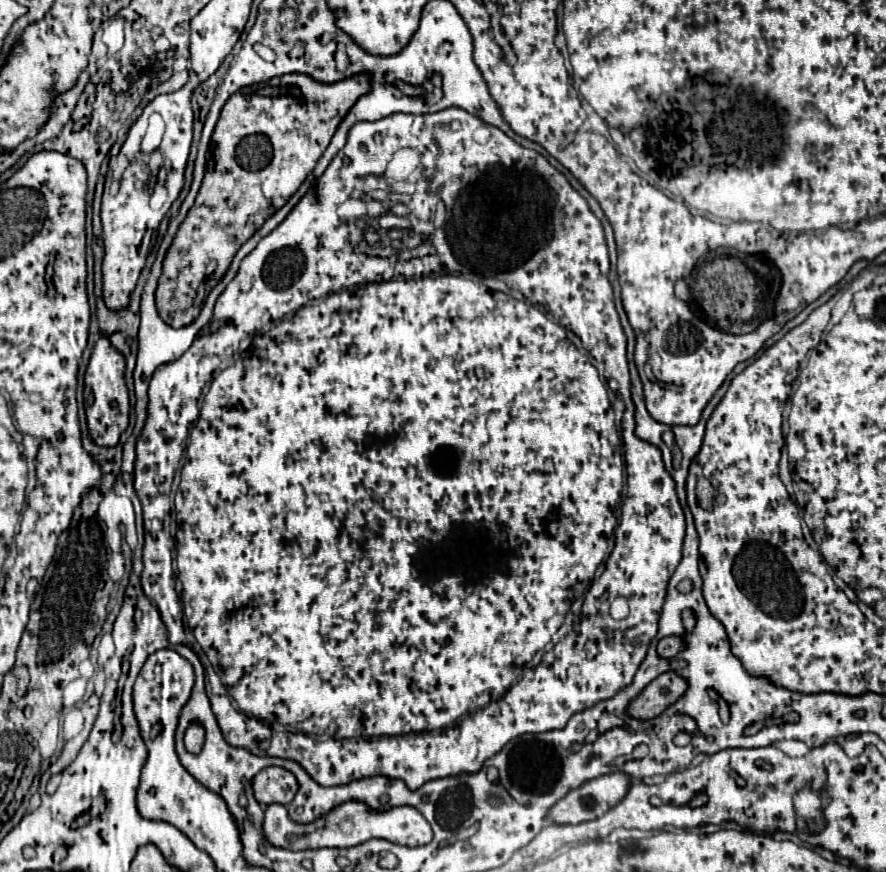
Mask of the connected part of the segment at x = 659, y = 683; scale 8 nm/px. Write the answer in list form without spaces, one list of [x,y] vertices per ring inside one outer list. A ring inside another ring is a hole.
[[[664,672],[652,680],[628,706],[628,714],[638,720],[650,720],[660,716],[670,704],[686,694],[688,682],[676,672]]]

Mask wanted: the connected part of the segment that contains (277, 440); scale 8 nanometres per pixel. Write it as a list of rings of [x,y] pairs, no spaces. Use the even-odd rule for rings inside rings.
[[[446,108],[446,110],[440,110],[440,112],[434,112],[434,114],[418,114],[418,116],[414,116],[414,114],[392,114],[392,116],[386,116],[386,118],[382,118],[382,120],[376,120],[376,122],[358,122],[358,124],[354,124],[354,126],[352,126],[352,130],[350,130],[350,134],[348,134],[348,142],[346,142],[346,146],[344,146],[344,148],[342,148],[342,150],[340,150],[340,152],[338,152],[338,154],[336,154],[336,156],[334,156],[334,160],[332,160],[332,162],[330,162],[330,166],[328,166],[328,168],[326,168],[326,172],[324,172],[324,174],[322,174],[322,176],[320,176],[320,178],[318,178],[318,180],[316,180],[316,184],[314,184],[314,188],[312,188],[312,190],[308,190],[308,192],[306,192],[306,194],[304,194],[304,198],[302,198],[302,200],[300,200],[300,202],[298,202],[298,204],[296,204],[296,206],[294,206],[294,208],[292,208],[292,212],[290,212],[290,214],[288,214],[288,216],[286,216],[286,218],[284,218],[284,220],[282,220],[282,222],[280,222],[280,224],[278,224],[278,226],[276,226],[276,228],[274,228],[274,230],[272,230],[272,232],[270,232],[270,234],[268,234],[268,236],[264,236],[264,238],[262,238],[262,240],[260,240],[260,242],[258,242],[258,246],[256,246],[256,248],[254,248],[254,250],[252,250],[252,252],[250,252],[250,254],[248,254],[248,256],[246,256],[246,258],[244,258],[244,260],[242,260],[242,264],[240,264],[240,270],[238,270],[238,274],[236,274],[236,276],[234,276],[234,280],[232,280],[232,282],[230,282],[230,284],[228,284],[228,286],[226,286],[226,290],[224,290],[224,292],[222,292],[222,294],[220,294],[220,296],[218,296],[218,300],[216,300],[216,308],[214,308],[214,316],[212,316],[212,320],[210,320],[210,322],[208,322],[208,324],[206,324],[206,328],[202,328],[202,332],[198,332],[198,336],[196,336],[196,338],[194,338],[194,344],[192,344],[192,346],[190,346],[190,348],[188,348],[188,350],[186,350],[186,352],[184,352],[184,354],[182,354],[182,356],[180,356],[180,358],[178,358],[178,360],[174,360],[174,362],[170,362],[170,364],[164,364],[164,366],[162,366],[162,368],[158,368],[158,372],[154,372],[154,376],[152,376],[152,380],[150,380],[150,388],[148,388],[148,396],[150,396],[150,402],[148,402],[148,418],[146,418],[146,424],[144,424],[144,428],[142,428],[142,436],[140,436],[140,438],[138,438],[138,444],[136,444],[136,462],[134,462],[134,488],[136,488],[136,494],[138,494],[138,498],[140,498],[140,502],[142,502],[142,511],[143,511],[143,524],[144,524],[144,530],[146,530],[146,542],[144,542],[144,547],[143,547],[143,552],[142,552],[142,559],[143,559],[143,571],[142,571],[142,590],[144,590],[144,594],[146,594],[146,596],[148,596],[148,598],[150,598],[150,600],[152,600],[152,604],[154,604],[154,606],[156,606],[156,608],[158,608],[158,612],[160,612],[160,616],[162,616],[162,622],[164,622],[164,624],[166,624],[166,630],[168,630],[168,640],[170,640],[170,644],[182,644],[182,643],[183,643],[183,642],[184,642],[184,641],[185,641],[185,632],[184,632],[184,625],[183,625],[183,622],[182,622],[182,621],[184,621],[184,614],[186,614],[186,618],[188,618],[188,626],[190,626],[190,630],[192,630],[192,634],[194,634],[194,638],[196,638],[196,640],[198,640],[198,644],[200,644],[200,646],[202,646],[202,649],[201,649],[201,648],[200,648],[200,647],[199,647],[199,645],[198,645],[198,644],[197,644],[197,643],[196,643],[196,644],[195,644],[195,646],[194,646],[194,651],[195,651],[195,652],[196,652],[196,654],[197,654],[197,655],[198,655],[198,657],[199,657],[199,658],[200,658],[200,660],[203,660],[203,656],[206,656],[206,654],[208,654],[208,658],[210,658],[210,662],[212,662],[212,666],[214,666],[214,670],[216,670],[216,674],[218,674],[218,676],[220,676],[220,680],[222,680],[222,684],[224,684],[224,686],[226,686],[226,690],[228,690],[228,696],[230,696],[230,698],[232,698],[232,700],[234,700],[234,702],[236,702],[236,704],[238,704],[238,708],[240,708],[240,710],[242,710],[242,712],[240,712],[240,710],[236,710],[236,708],[234,708],[234,704],[230,704],[230,698],[228,698],[228,696],[214,696],[214,694],[212,694],[212,692],[210,692],[210,684],[208,684],[208,698],[210,698],[210,704],[212,704],[212,710],[214,710],[214,714],[216,714],[216,720],[218,720],[218,724],[220,724],[220,728],[222,728],[222,734],[224,734],[224,740],[226,740],[226,742],[228,742],[228,744],[230,744],[230,746],[234,746],[234,748],[246,748],[246,750],[250,750],[250,752],[254,752],[254,754],[256,754],[256,756],[278,756],[278,758],[288,758],[288,760],[294,760],[294,762],[298,762],[298,764],[302,764],[302,768],[306,768],[306,772],[308,772],[308,776],[310,776],[310,778],[312,778],[312,780],[314,780],[314,782],[318,782],[318,784],[322,784],[322,786],[338,786],[338,784],[350,784],[350,780],[362,780],[362,776],[390,776],[390,778],[398,778],[398,780],[404,780],[404,782],[406,782],[406,786],[408,786],[408,788],[410,788],[410,790],[414,790],[414,788],[420,788],[420,786],[422,786],[422,784],[426,784],[426,780],[436,780],[436,778],[446,778],[446,776],[458,776],[458,774],[462,774],[462,772],[468,772],[468,774],[474,774],[474,772],[480,772],[480,768],[482,768],[482,764],[484,764],[484,762],[486,762],[486,760],[488,760],[488,758],[490,758],[490,756],[494,756],[494,754],[496,754],[496,752],[500,752],[500,750],[502,750],[502,746],[506,746],[506,744],[508,744],[508,742],[510,742],[510,740],[512,740],[512,738],[516,738],[516,736],[522,736],[522,734],[538,734],[538,732],[548,732],[548,730],[562,730],[562,728],[564,728],[564,726],[566,726],[566,722],[568,722],[568,720],[570,720],[570,718],[572,718],[572,716],[574,716],[574,714],[578,714],[578,712],[584,712],[584,710],[586,710],[586,708],[592,708],[592,706],[594,706],[594,704],[598,704],[598,702],[600,702],[600,700],[608,700],[608,698],[610,698],[610,696],[616,696],[616,694],[618,694],[618,692],[620,692],[620,690],[622,690],[622,688],[626,688],[626,686],[630,686],[630,684],[632,684],[632,680],[634,680],[634,674],[636,674],[636,670],[638,670],[638,664],[642,664],[642,660],[644,660],[644,658],[646,658],[646,650],[648,650],[648,644],[650,644],[650,640],[652,640],[652,638],[654,638],[654,636],[656,636],[656,630],[658,630],[658,620],[660,620],[660,612],[662,612],[662,604],[664,604],[664,598],[666,598],[666,584],[668,584],[668,580],[670,580],[670,576],[672,576],[672,574],[674,574],[674,570],[676,570],[676,568],[678,568],[678,564],[680,564],[680,560],[682,560],[682,540],[684,540],[684,512],[682,512],[682,508],[680,508],[680,502],[678,502],[678,496],[676,496],[676,484],[674,484],[674,480],[672,480],[672,476],[670,476],[670,474],[668,474],[668,472],[666,472],[666,468],[664,468],[664,464],[662,464],[662,454],[660,454],[660,452],[658,452],[658,448],[654,448],[654,446],[652,446],[652,444],[648,444],[648,442],[644,442],[644,440],[640,440],[640,438],[636,438],[636,434],[634,434],[634,404],[632,404],[632,398],[630,398],[630,374],[628,374],[628,360],[626,360],[626,336],[624,336],[624,330],[622,330],[622,326],[620,326],[620,318],[618,318],[618,312],[616,312],[616,308],[614,308],[614,296],[612,296],[612,286],[610,286],[610,282],[608,282],[608,272],[610,272],[610,258],[608,258],[608,248],[606,248],[606,238],[604,238],[604,230],[602,230],[602,224],[600,224],[600,220],[598,220],[598,218],[596,218],[596,216],[594,216],[594,214],[592,214],[592,212],[590,212],[590,208],[588,208],[588,202],[586,202],[586,200],[584,200],[584,198],[582,198],[582,196],[580,196],[580,194],[578,194],[578,192],[576,192],[576,190],[574,190],[574,188],[572,188],[572,186],[570,186],[570,184],[568,184],[568,180],[566,180],[566,178],[564,178],[564,176],[562,176],[562,174],[560,174],[560,172],[558,172],[558,170],[556,170],[556,168],[554,168],[554,166],[550,166],[550,162],[548,162],[548,160],[546,160],[546,158],[544,158],[544,156],[540,156],[540,154],[538,154],[538,152],[534,152],[534,150],[528,150],[528,148],[522,148],[522,146],[520,146],[520,144],[516,144],[516,142],[514,142],[514,140],[512,140],[512,138],[508,138],[508,136],[506,136],[506,134],[504,134],[504,132],[500,132],[500,130],[498,130],[498,128],[494,128],[494,126],[490,126],[490,125],[488,125],[488,124],[484,124],[484,122],[482,122],[482,120],[480,120],[480,118],[476,118],[476,116],[472,116],[472,114],[468,114],[468,112],[464,112],[464,110],[462,110],[462,108]],[[450,122],[460,122],[460,128],[458,128],[458,130],[452,130],[452,128],[450,128]],[[400,148],[412,148],[412,150],[416,150],[416,152],[418,152],[418,154],[420,154],[420,172],[422,172],[422,176],[418,176],[418,178],[416,178],[416,180],[418,180],[418,190],[416,190],[416,192],[414,192],[414,194],[412,194],[412,202],[410,202],[410,204],[408,204],[408,206],[410,206],[410,210],[412,210],[412,214],[410,214],[410,220],[412,220],[412,228],[410,228],[410,230],[408,230],[408,232],[404,232],[404,242],[406,242],[406,244],[408,244],[408,246],[418,246],[418,244],[422,244],[422,240],[424,240],[424,234],[426,234],[426,236],[430,236],[430,234],[434,234],[434,244],[436,244],[436,242],[438,242],[438,238],[436,238],[436,228],[434,228],[434,214],[436,214],[436,204],[438,204],[438,200],[442,200],[442,198],[444,198],[444,194],[450,194],[450,196],[454,196],[454,194],[456,194],[456,196],[454,196],[454,200],[446,200],[446,202],[450,202],[450,204],[446,204],[446,220],[450,220],[450,232],[448,232],[448,224],[446,224],[446,238],[448,238],[448,242],[450,242],[450,248],[452,248],[452,254],[454,254],[454,258],[452,258],[452,262],[454,262],[454,264],[452,264],[452,266],[456,266],[456,270],[460,270],[460,272],[468,272],[468,270],[472,270],[472,272],[474,272],[474,274],[475,274],[475,275],[476,275],[476,274],[478,274],[478,276],[477,276],[477,275],[476,275],[476,276],[475,276],[475,278],[474,278],[474,277],[472,277],[472,276],[464,276],[464,275],[458,275],[458,276],[456,276],[456,275],[451,275],[451,274],[443,274],[443,275],[440,275],[440,274],[438,274],[438,275],[433,275],[433,276],[432,276],[432,275],[429,275],[429,276],[416,276],[416,278],[404,278],[404,280],[380,280],[380,282],[378,282],[378,284],[366,284],[366,276],[372,276],[372,262],[364,262],[364,260],[372,260],[372,258],[364,258],[364,256],[358,256],[358,254],[354,254],[354,250],[352,250],[352,248],[350,248],[350,244],[354,244],[354,242],[356,242],[356,238],[358,238],[358,242],[360,242],[360,240],[362,240],[362,238],[364,238],[364,234],[366,234],[366,230],[356,230],[356,226],[354,226],[354,224],[352,224],[352,222],[342,222],[342,220],[340,220],[340,218],[338,218],[338,214],[336,214],[336,208],[338,208],[338,206],[340,206],[340,204],[342,204],[342,202],[346,202],[346,200],[348,200],[348,194],[350,194],[350,192],[352,192],[352,190],[354,190],[354,188],[356,188],[356,190],[364,190],[364,192],[370,192],[370,190],[376,190],[376,188],[382,188],[382,180],[384,180],[384,184],[386,184],[386,176],[384,176],[384,172],[386,172],[386,164],[388,164],[388,160],[392,160],[392,156],[394,156],[394,154],[396,154],[396,152],[398,152],[398,150],[400,150]],[[490,270],[492,270],[492,278],[498,278],[498,280],[504,280],[504,282],[506,282],[506,286],[508,286],[508,288],[512,288],[512,290],[520,290],[520,292],[522,292],[522,294],[524,294],[524,298],[528,298],[528,304],[526,304],[526,302],[522,302],[522,300],[516,300],[516,298],[512,298],[512,296],[510,296],[510,294],[504,294],[504,292],[498,292],[498,290],[490,290],[490,288],[488,288],[488,286],[486,286],[486,284],[484,284],[484,283],[483,283],[483,282],[482,282],[482,280],[481,280],[481,277],[479,277],[479,276],[484,276],[484,278],[488,278],[488,276],[490,276]],[[354,284],[366,284],[366,288],[358,288],[358,294],[356,294],[356,288],[354,288]],[[362,292],[366,292],[366,312],[362,312]],[[532,302],[542,302],[542,310],[540,310],[540,308],[538,308],[538,306],[534,306],[534,304],[532,304]],[[568,328],[572,328],[572,330],[574,330],[574,334],[576,334],[576,336],[578,336],[578,338],[580,338],[580,340],[582,340],[582,342],[586,342],[586,344],[588,344],[588,346],[586,346],[586,348],[588,348],[588,352],[590,352],[590,354],[592,354],[592,356],[594,356],[594,358],[596,358],[596,360],[600,360],[600,362],[602,362],[602,364],[604,364],[604,378],[606,378],[606,384],[608,384],[608,386],[610,386],[610,388],[612,388],[612,390],[614,390],[614,392],[618,392],[618,396],[620,396],[620,398],[624,398],[624,400],[626,400],[626,406],[628,406],[628,410],[626,410],[626,414],[624,414],[624,420],[622,420],[622,440],[624,440],[624,456],[622,456],[622,440],[620,440],[620,436],[618,436],[618,428],[616,428],[616,422],[614,422],[614,410],[612,410],[612,408],[610,408],[610,400],[608,400],[608,392],[606,392],[606,384],[604,384],[604,382],[602,382],[602,380],[600,380],[600,376],[598,376],[598,370],[596,370],[596,368],[594,368],[594,366],[592,366],[592,364],[590,364],[590,360],[588,360],[588,356],[586,356],[586,354],[584,354],[584,352],[580,352],[580,350],[578,350],[578,348],[576,348],[576,346],[574,346],[574,344],[572,344],[572,342],[570,342],[570,338],[568,338],[568,334],[566,334],[566,330],[568,330]],[[252,352],[254,352],[254,354],[256,354],[256,352],[258,352],[258,362],[256,362],[256,364],[248,364],[248,360],[246,360],[246,356],[252,356]],[[228,360],[230,360],[230,366],[226,366],[226,368],[224,368],[224,370],[222,370],[222,372],[220,372],[220,374],[218,374],[218,376],[216,376],[216,378],[214,378],[214,380],[212,380],[212,384],[210,384],[210,390],[208,390],[208,394],[206,394],[206,396],[204,396],[204,404],[202,404],[202,408],[200,408],[200,409],[199,409],[199,405],[198,405],[198,398],[200,398],[200,394],[202,394],[202,388],[204,388],[204,386],[206,386],[206,380],[210,380],[210,376],[212,376],[212,372],[214,372],[214,370],[216,370],[216,368],[218,368],[218,366],[220,366],[220,364],[222,364],[222,362],[228,362]],[[193,424],[194,424],[194,428],[192,428],[192,432],[190,432],[190,444],[188,444],[188,448],[186,448],[186,464],[184,464],[184,468],[182,468],[182,478],[180,478],[180,486],[178,486],[178,490],[176,490],[176,500],[174,500],[174,506],[176,506],[176,524],[178,524],[178,530],[176,530],[176,564],[178,564],[178,578],[180,578],[180,582],[182,582],[182,604],[184,604],[184,614],[183,614],[183,606],[182,606],[182,604],[180,604],[180,596],[179,596],[179,595],[178,595],[178,592],[177,592],[177,591],[176,591],[176,586],[175,586],[175,582],[176,582],[176,581],[175,581],[175,576],[174,576],[174,571],[173,571],[173,568],[172,568],[172,561],[173,561],[173,557],[172,557],[172,555],[173,555],[173,548],[172,548],[172,546],[174,546],[174,542],[172,542],[172,534],[170,534],[170,512],[171,512],[171,511],[172,511],[172,508],[173,508],[173,506],[172,506],[172,502],[171,502],[171,499],[170,499],[170,490],[172,490],[172,484],[173,484],[173,478],[174,478],[174,475],[175,475],[175,472],[176,472],[176,468],[178,468],[178,467],[180,467],[180,459],[181,459],[181,456],[182,456],[182,455],[183,455],[183,452],[184,452],[184,450],[185,450],[185,444],[186,444],[186,438],[188,438],[188,432],[189,432],[189,431],[190,431],[190,429],[191,429],[191,427],[192,427],[192,426],[193,426]],[[624,460],[626,460],[626,498],[624,498],[624,504],[622,504],[622,516],[620,516],[620,522],[618,522],[618,514],[616,514],[616,510],[618,510],[618,500],[622,500],[622,484],[624,484]],[[614,528],[616,528],[616,532],[614,532],[614,534],[616,534],[616,544],[614,544],[614,550],[612,550],[612,554],[610,554],[610,558],[608,558],[608,560],[606,560],[606,548],[608,548],[608,536],[610,536],[610,532],[612,532],[612,530],[614,530]],[[602,560],[606,560],[606,570],[604,570],[604,572],[602,572],[602,576],[600,576],[600,578],[598,578],[598,580],[596,580],[596,582],[594,582],[594,584],[592,584],[592,588],[590,588],[590,590],[588,590],[588,586],[590,586],[590,582],[592,582],[592,578],[594,578],[594,572],[596,572],[596,568],[598,568],[598,566],[600,566],[600,564],[602,564]],[[586,590],[588,590],[588,594],[586,594],[586,598],[584,598],[584,614],[580,614],[580,626],[578,626],[578,628],[580,628],[580,630],[582,630],[582,634],[580,634],[580,636],[578,636],[578,638],[572,638],[572,644],[570,644],[570,646],[566,646],[566,650],[562,650],[562,658],[556,658],[556,656],[554,656],[554,662],[546,662],[546,664],[588,664],[588,666],[584,666],[584,668],[586,668],[586,670],[570,670],[570,672],[568,672],[568,670],[564,670],[564,672],[552,672],[552,670],[550,670],[550,674],[548,674],[548,676],[522,676],[522,680],[520,680],[520,682],[516,682],[516,680],[518,680],[518,676],[520,676],[520,670],[522,670],[522,668],[524,668],[524,666],[526,666],[526,662],[530,662],[530,660],[532,660],[532,658],[534,658],[534,654],[536,654],[536,652],[538,652],[538,650],[542,650],[542,648],[544,648],[544,646],[546,646],[546,644],[548,644],[548,642],[550,642],[550,640],[552,640],[552,636],[554,636],[554,632],[558,632],[558,628],[560,628],[560,626],[562,626],[562,624],[564,624],[564,618],[566,618],[566,614],[568,614],[568,612],[570,612],[570,606],[572,606],[572,602],[574,602],[574,600],[576,600],[576,598],[578,598],[578,596],[582,596],[582,594],[584,594],[584,592],[586,592]],[[618,596],[622,596],[622,598],[626,598],[626,600],[628,600],[628,606],[630,606],[630,614],[628,614],[628,618],[624,618],[624,620],[614,620],[614,618],[612,618],[612,616],[610,616],[610,612],[608,612],[608,608],[610,608],[610,602],[612,602],[612,600],[614,600],[614,598],[618,598]],[[588,638],[594,638],[594,640],[596,640],[596,644],[598,644],[598,654],[596,654],[596,658],[588,658],[588,656],[586,656],[586,650],[584,650],[584,644],[586,644],[586,640],[588,640]],[[264,722],[278,722],[278,724],[282,724],[282,726],[286,726],[286,728],[292,728],[292,730],[296,730],[296,732],[282,732],[282,734],[280,734],[280,732],[270,732],[270,730],[268,730],[268,726],[266,726],[266,724],[264,724]]]

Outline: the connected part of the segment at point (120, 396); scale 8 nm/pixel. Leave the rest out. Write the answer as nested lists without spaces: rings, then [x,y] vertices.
[[[100,336],[96,342],[90,364],[86,368],[86,388],[84,388],[84,406],[86,406],[86,418],[88,418],[88,430],[90,438],[96,446],[112,448],[118,444],[120,434],[128,428],[130,418],[130,400],[128,400],[128,388],[124,382],[124,356],[112,348],[112,344]]]

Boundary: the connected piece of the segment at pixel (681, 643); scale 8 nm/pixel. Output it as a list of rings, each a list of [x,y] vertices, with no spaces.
[[[666,636],[658,642],[658,654],[664,658],[676,656],[682,648],[686,648],[686,640],[684,636]]]

